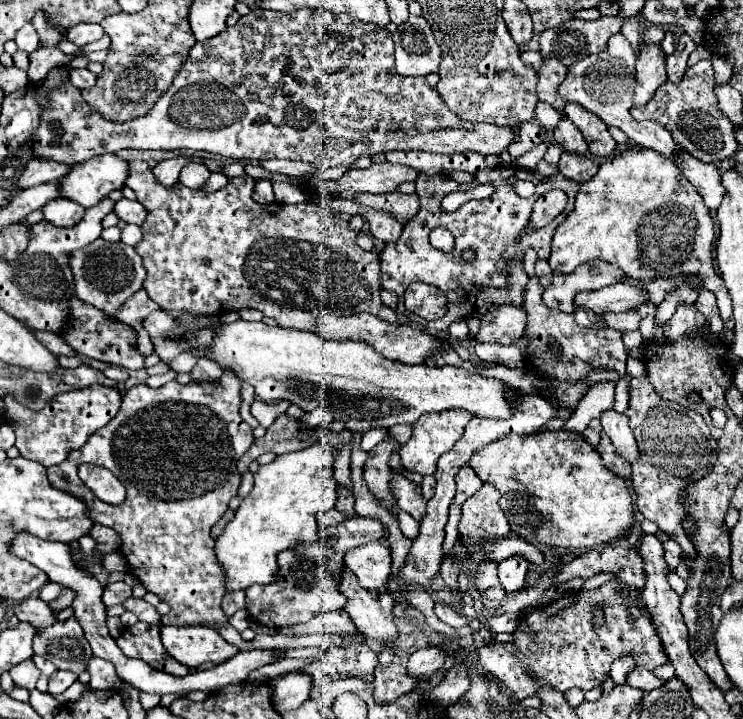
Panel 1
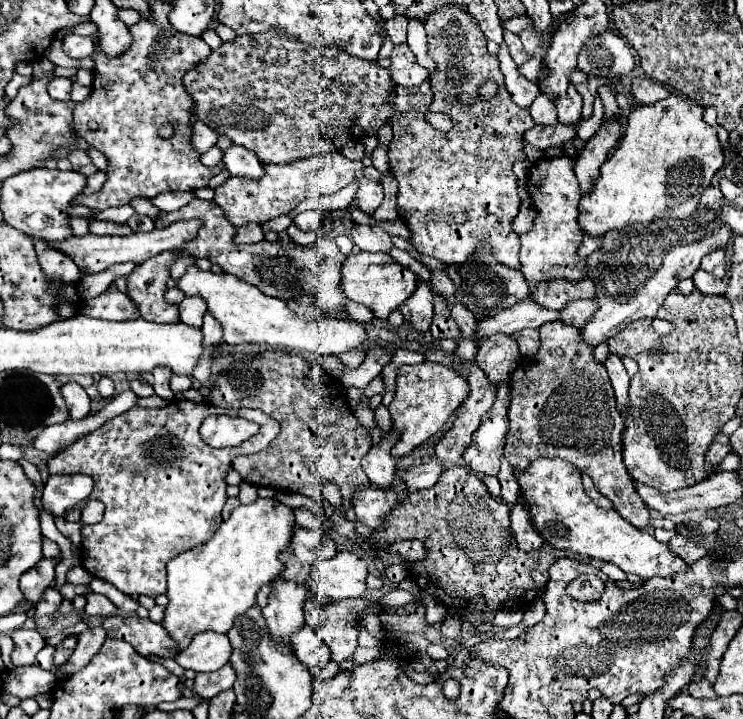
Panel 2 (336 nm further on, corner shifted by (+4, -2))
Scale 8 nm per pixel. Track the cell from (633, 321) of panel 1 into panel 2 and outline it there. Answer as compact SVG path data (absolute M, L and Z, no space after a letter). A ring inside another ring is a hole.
M572 301L562 309L560 321L582 329L588 323L588 319L596 313L596 307L598 307L596 301Z

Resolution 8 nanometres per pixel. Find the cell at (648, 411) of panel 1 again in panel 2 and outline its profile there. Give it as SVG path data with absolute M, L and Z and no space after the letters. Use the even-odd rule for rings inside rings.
M608 355L608 359L604 361L606 369L608 369L608 375L610 375L610 383L614 387L614 393L616 393L616 405L618 405L618 411L622 413L622 417L628 413L628 391L630 391L630 377L620 361L618 355Z

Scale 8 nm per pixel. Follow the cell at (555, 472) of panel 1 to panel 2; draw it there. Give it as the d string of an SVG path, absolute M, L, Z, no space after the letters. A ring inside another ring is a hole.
M560 457L536 459L524 471L514 469L514 477L520 485L520 495L528 505L534 529L550 547L614 563L622 571L640 575L642 579L650 579L654 575L670 577L674 573L686 571L688 565L680 561L680 557L676 557L676 553L672 553L666 543L660 543L650 533L636 529L614 509L602 509L594 505L582 487L580 469L568 461Z

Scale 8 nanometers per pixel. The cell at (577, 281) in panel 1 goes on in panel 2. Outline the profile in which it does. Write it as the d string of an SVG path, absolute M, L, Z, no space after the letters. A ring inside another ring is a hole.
M554 157L540 159L530 169L528 191L532 205L536 209L534 227L530 233L520 237L520 263L522 273L530 285L530 291L536 291L538 283L546 283L550 279L566 279L566 281L582 281L586 279L586 259L578 257L578 247L582 245L582 229L576 225L578 217L578 201L582 197L580 185L574 175L574 157Z

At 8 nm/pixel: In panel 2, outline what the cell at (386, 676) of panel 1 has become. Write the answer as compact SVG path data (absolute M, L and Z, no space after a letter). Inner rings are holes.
M348 599L334 601L324 607L318 603L306 603L306 623L320 633L320 637L330 647L332 661L342 663L352 657L358 647L358 633L354 629L354 621L358 619L358 611L366 611L376 607L370 599Z

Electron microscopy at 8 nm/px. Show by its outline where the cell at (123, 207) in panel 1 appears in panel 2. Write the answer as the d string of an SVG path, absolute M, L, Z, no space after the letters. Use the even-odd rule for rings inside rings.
M90 221L90 233L96 233L96 235L130 235L132 229L126 223Z

